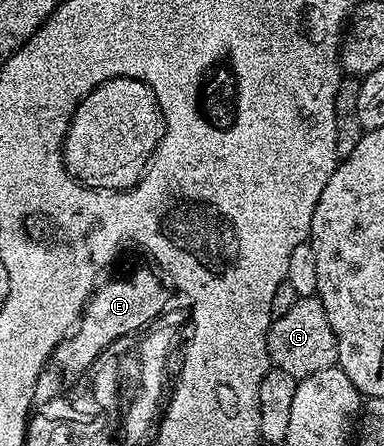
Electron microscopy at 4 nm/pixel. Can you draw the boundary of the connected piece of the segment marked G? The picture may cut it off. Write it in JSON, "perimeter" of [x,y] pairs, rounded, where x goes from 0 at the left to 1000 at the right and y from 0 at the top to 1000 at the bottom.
{"perimeter":[[[828,664],[779,668],[763,691],[742,700],[742,709],[708,720],[695,747],[695,794],[714,827],[753,834],[753,843],[771,852],[815,843],[815,834],[836,834],[836,825],[857,825],[880,814],[878,762]]]}

